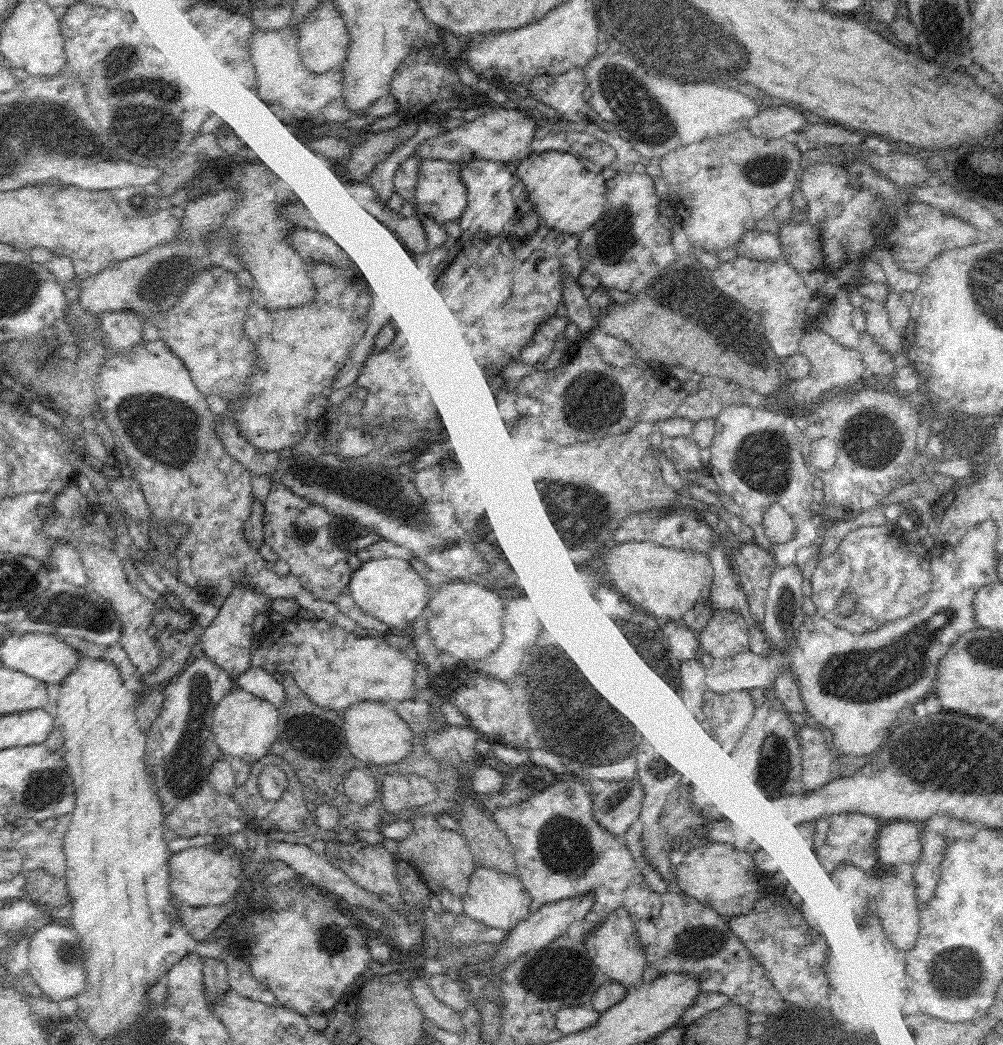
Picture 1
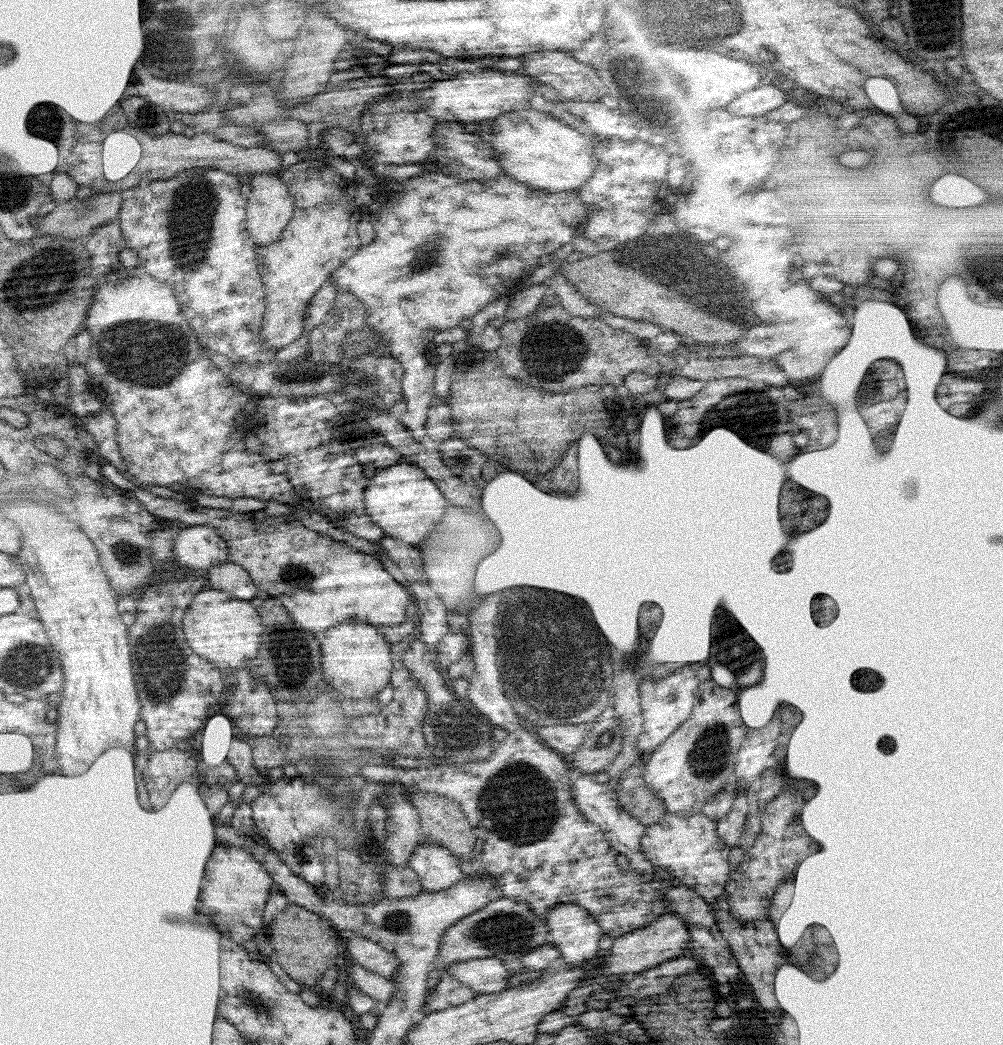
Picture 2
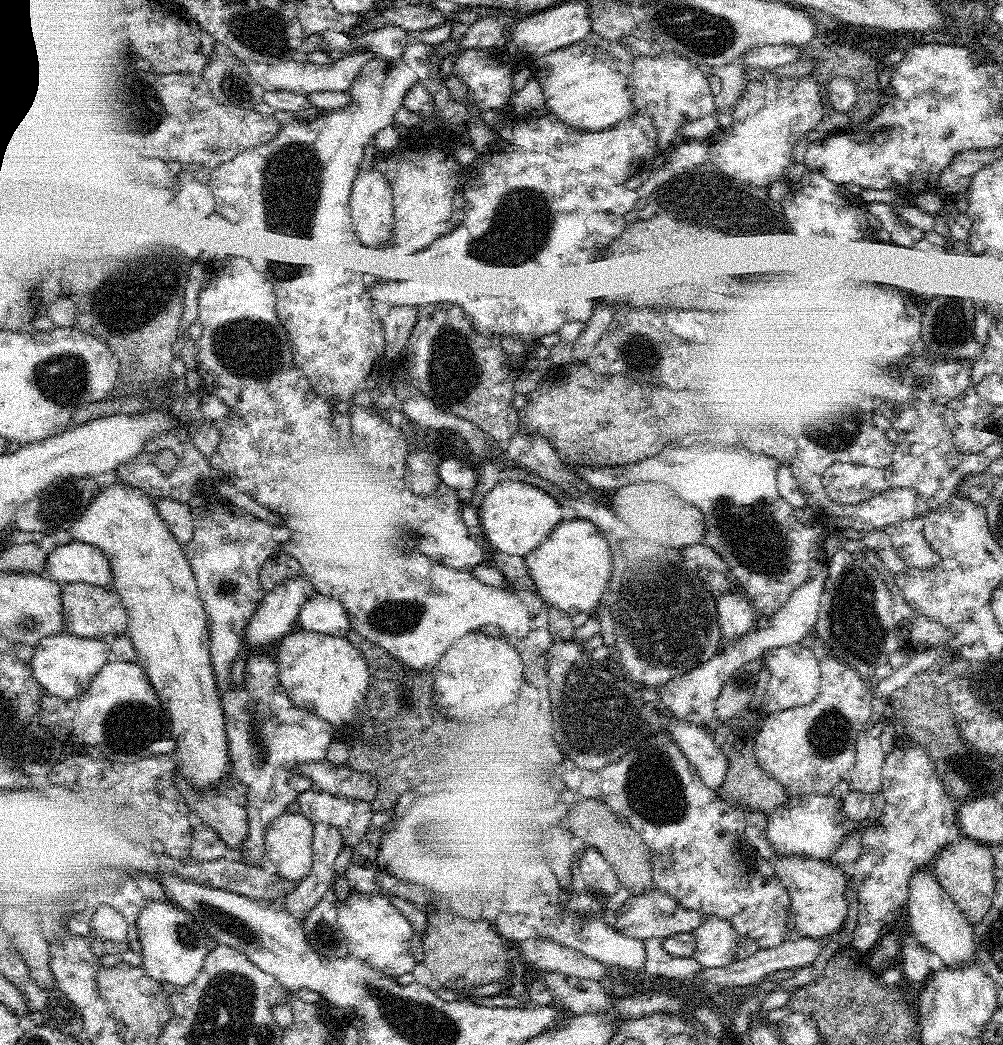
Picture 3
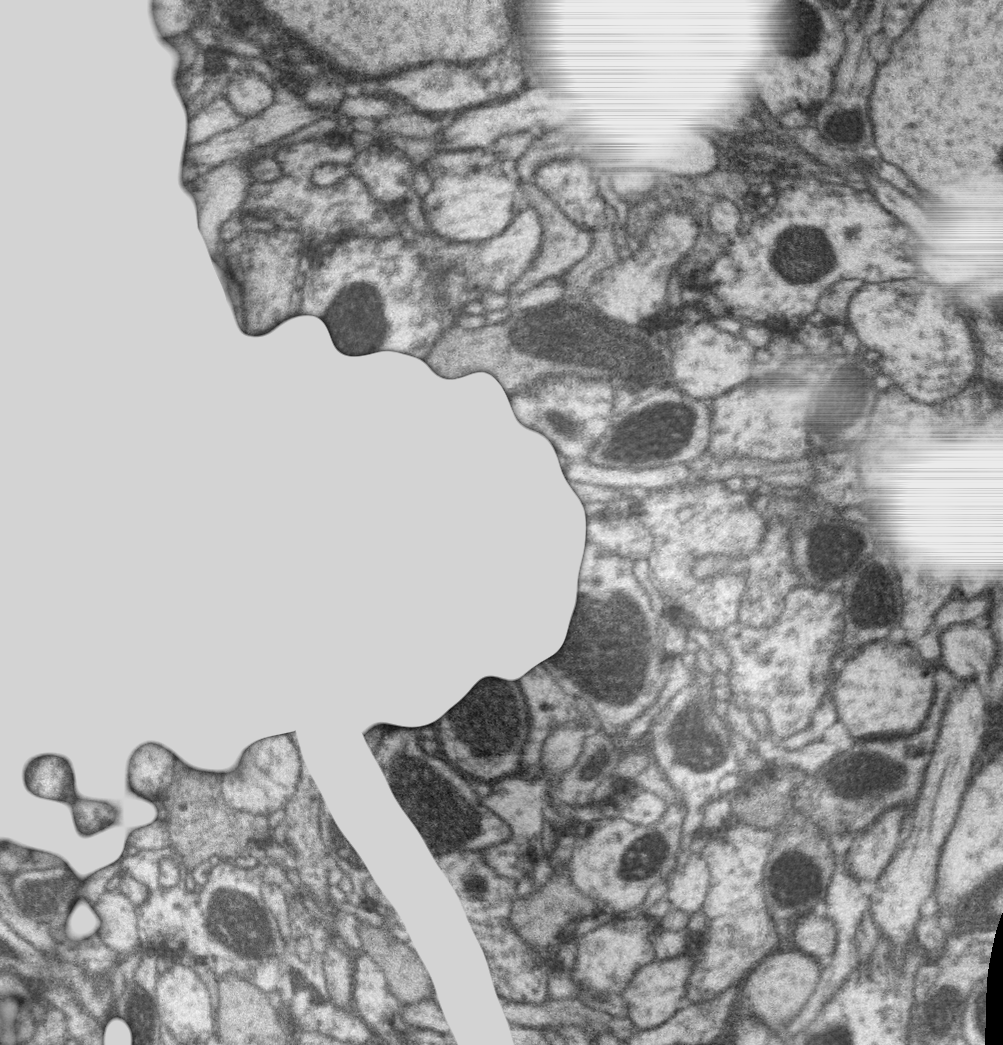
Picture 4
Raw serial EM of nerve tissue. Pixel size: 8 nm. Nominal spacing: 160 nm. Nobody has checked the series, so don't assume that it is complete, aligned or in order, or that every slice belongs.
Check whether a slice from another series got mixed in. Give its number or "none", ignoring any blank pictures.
none

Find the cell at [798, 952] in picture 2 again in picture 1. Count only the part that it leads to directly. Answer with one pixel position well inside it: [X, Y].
[848, 893]

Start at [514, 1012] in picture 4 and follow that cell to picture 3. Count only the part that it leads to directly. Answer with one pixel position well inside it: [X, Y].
[655, 914]

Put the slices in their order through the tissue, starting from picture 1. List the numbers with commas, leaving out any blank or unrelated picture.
1, 2, 3, 4

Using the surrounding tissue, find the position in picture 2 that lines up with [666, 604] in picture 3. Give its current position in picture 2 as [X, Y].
[550, 645]

